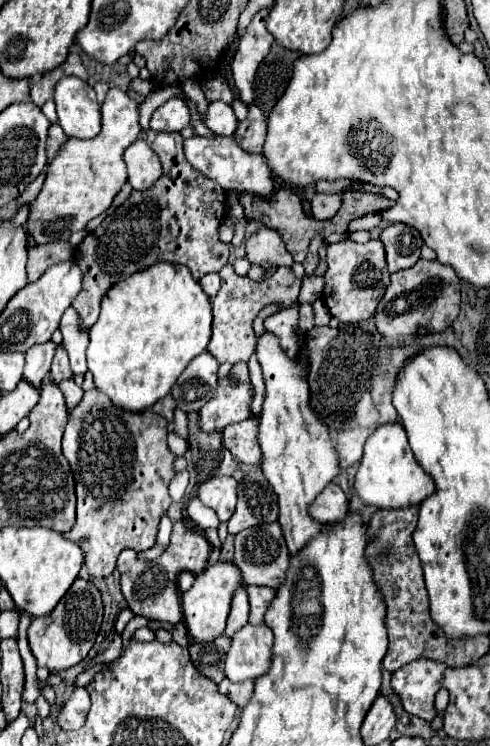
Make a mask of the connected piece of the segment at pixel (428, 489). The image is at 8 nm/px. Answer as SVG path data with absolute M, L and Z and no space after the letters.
M400 422L382 424L368 436L354 488L356 488L356 494L366 504L372 504L376 508L420 504L424 498L428 498L434 492L434 480L416 462Z

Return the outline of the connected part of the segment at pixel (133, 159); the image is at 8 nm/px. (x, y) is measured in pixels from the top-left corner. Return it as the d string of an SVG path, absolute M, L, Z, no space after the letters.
M142 138L128 146L124 152L124 162L128 166L128 182L134 190L146 190L156 182L156 178L160 178L160 160Z

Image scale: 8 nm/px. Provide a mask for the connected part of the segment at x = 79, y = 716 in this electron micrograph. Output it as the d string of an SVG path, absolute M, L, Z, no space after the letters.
M76 688L72 692L72 696L68 698L68 702L64 702L62 708L58 710L56 724L62 730L82 728L82 724L86 720L86 714L88 714L88 706L90 706L90 694L86 692L86 688Z

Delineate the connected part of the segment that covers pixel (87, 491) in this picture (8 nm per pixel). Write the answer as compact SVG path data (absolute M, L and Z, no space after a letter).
M92 388L84 392L84 398L70 410L70 418L64 430L62 452L70 462L76 482L76 524L64 536L76 542L84 552L84 564L94 578L106 578L114 572L118 554L126 548L144 552L156 546L160 516L172 504L168 494L168 482L174 478L174 454L166 444L166 420L152 410L128 412L114 406L110 398Z

